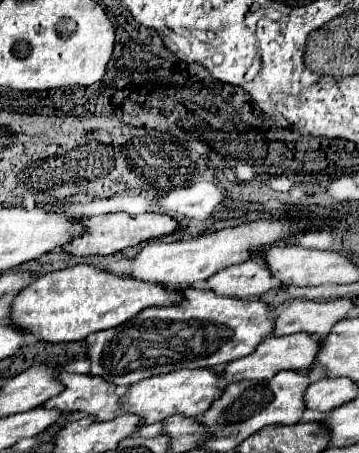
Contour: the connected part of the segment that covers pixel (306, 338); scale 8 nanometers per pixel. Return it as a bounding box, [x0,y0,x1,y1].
[224,333,322,383]

